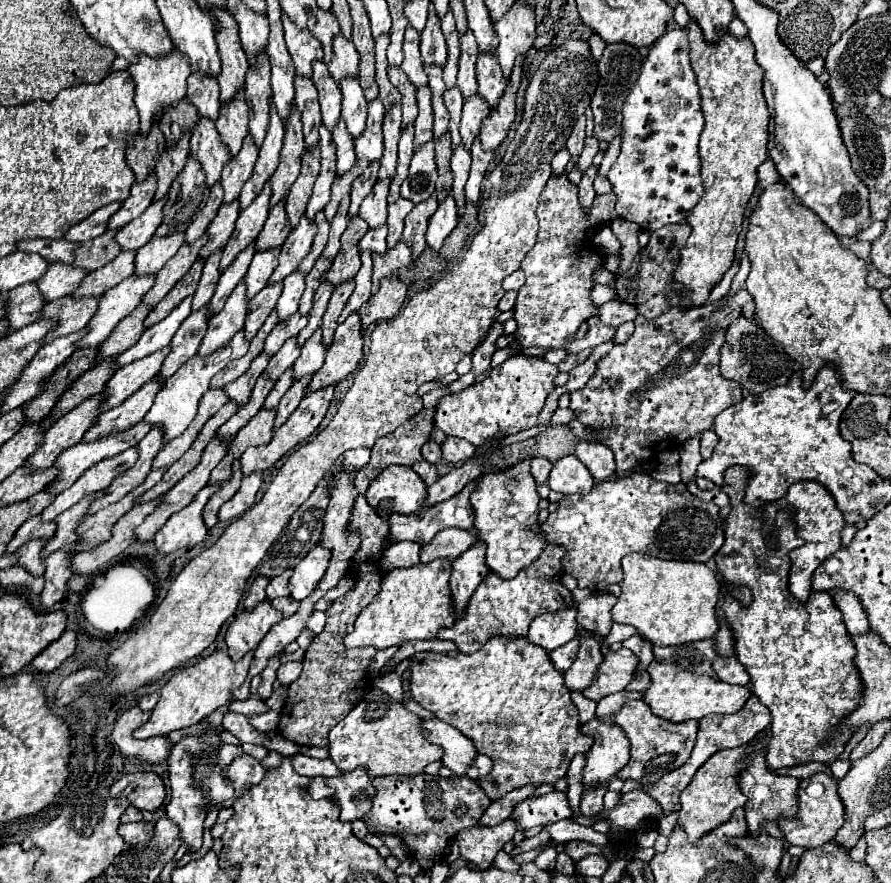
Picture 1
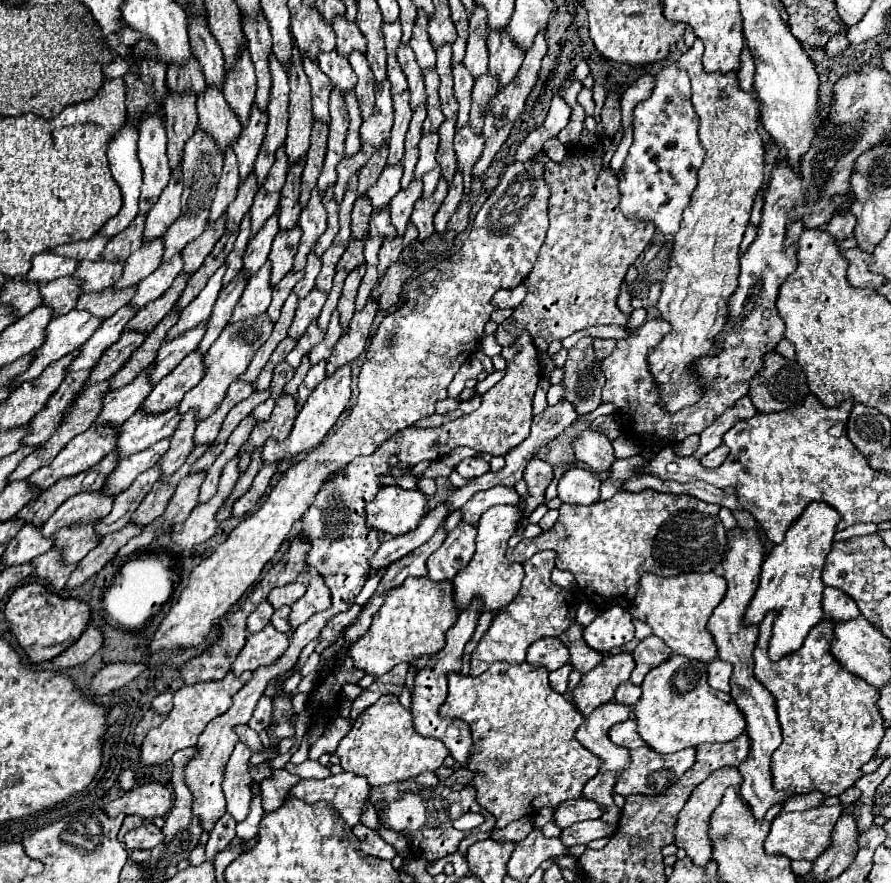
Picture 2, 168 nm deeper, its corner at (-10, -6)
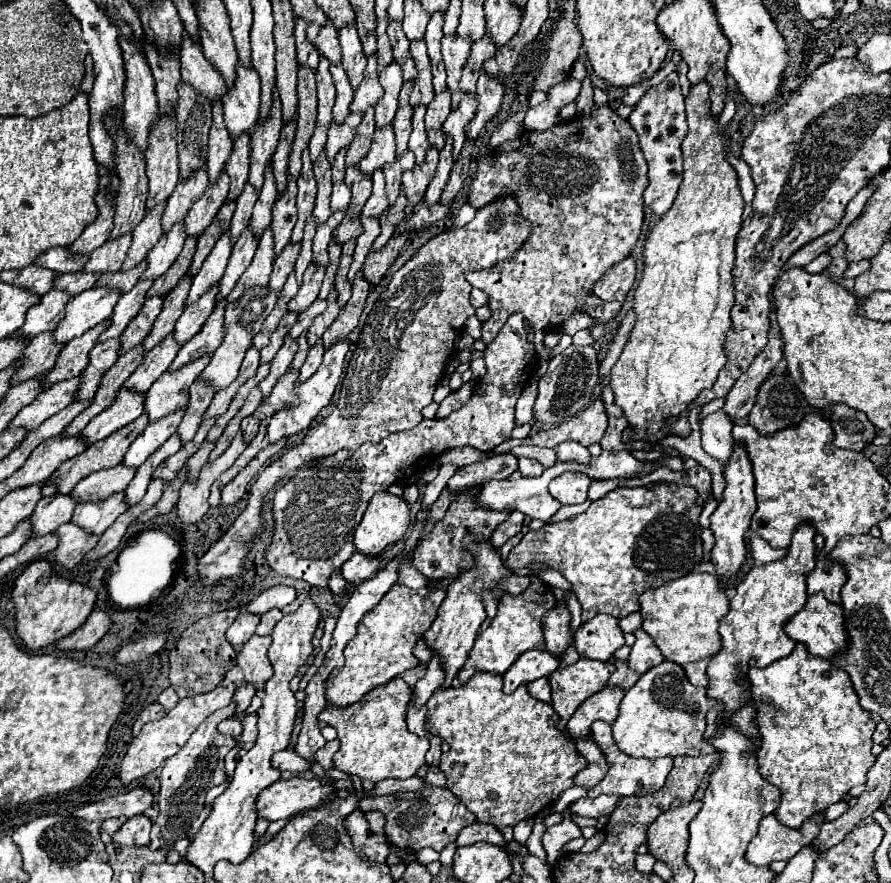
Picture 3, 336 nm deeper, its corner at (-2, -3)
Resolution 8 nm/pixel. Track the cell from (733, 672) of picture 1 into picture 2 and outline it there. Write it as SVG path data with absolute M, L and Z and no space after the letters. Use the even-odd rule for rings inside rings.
M713 659L709 663L709 685L713 689L719 689L719 691L731 691L730 677L732 674L732 665L728 662L721 661L721 659Z

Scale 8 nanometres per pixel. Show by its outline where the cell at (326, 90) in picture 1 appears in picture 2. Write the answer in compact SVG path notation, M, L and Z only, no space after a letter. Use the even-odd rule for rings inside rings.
M337 51L319 55L317 63L319 63L321 71L331 79L333 89L337 89L341 95L347 95L349 91L355 89L357 77L355 77L349 61L345 57L339 57Z

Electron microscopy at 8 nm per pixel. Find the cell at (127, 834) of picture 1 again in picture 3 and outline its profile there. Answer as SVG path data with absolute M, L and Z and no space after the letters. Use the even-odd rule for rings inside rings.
M133 816L123 822L123 826L113 834L113 842L125 846L147 846L151 832L151 820L147 816Z

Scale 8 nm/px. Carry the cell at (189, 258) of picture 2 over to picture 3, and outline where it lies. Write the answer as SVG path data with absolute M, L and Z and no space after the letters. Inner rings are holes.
M223 170L219 180L215 180L215 184L209 184L207 192L203 192L203 196L199 196L199 200L195 200L195 204L191 206L191 212L187 212L185 230L189 236L199 236L211 224L221 204L227 200L227 194L229 194L229 176Z

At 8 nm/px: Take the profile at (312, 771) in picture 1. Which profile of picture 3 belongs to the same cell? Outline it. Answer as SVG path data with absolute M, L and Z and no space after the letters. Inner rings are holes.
M281 750L271 758L271 766L277 770L291 770L291 772L305 772L311 768L311 764L301 758L295 750Z

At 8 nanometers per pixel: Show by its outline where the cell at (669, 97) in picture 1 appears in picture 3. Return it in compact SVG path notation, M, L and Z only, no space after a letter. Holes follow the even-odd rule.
M675 72L667 76L667 80L663 80L659 86L651 88L645 94L645 98L639 100L633 114L629 116L629 124L635 128L639 136L639 146L649 166L649 186L643 192L643 200L653 210L653 214L663 216L671 208L677 188L681 184L681 176L683 176L681 140L687 134L685 100L679 92L679 82L677 82Z

